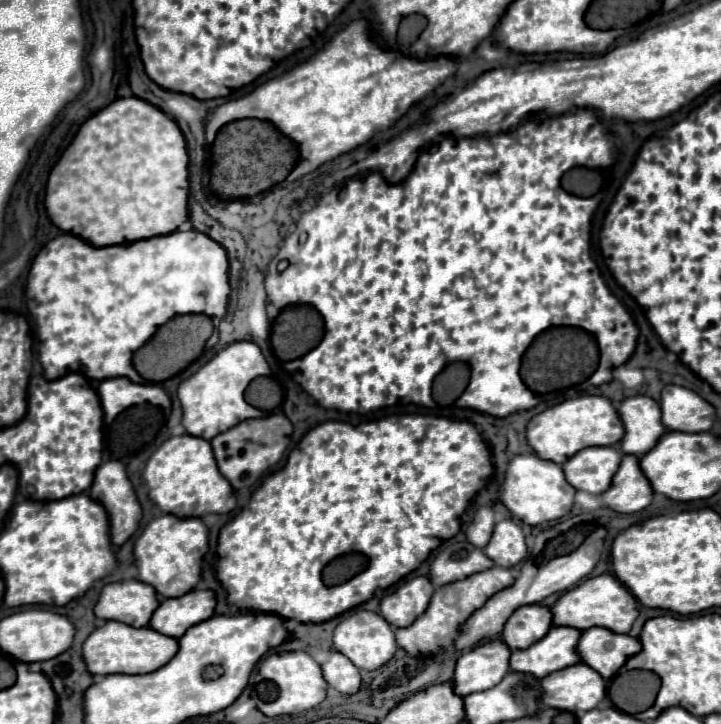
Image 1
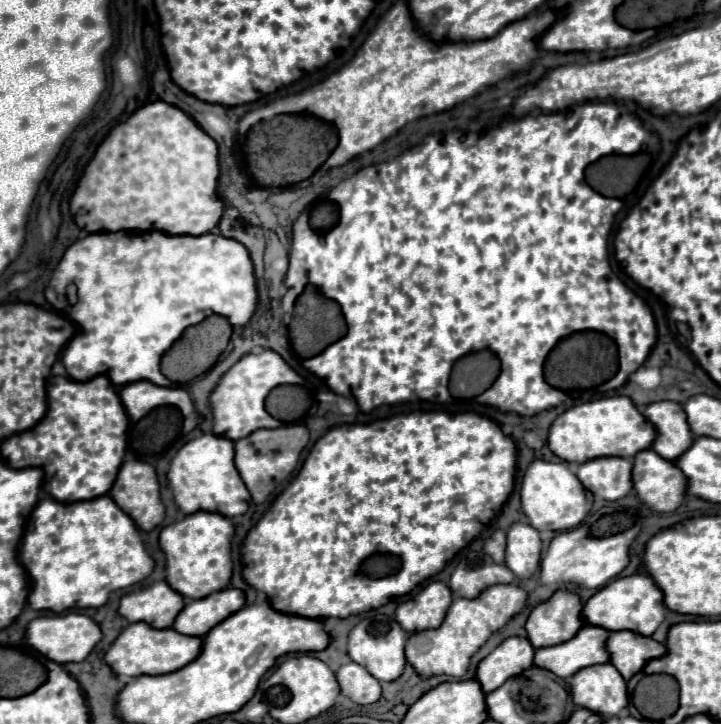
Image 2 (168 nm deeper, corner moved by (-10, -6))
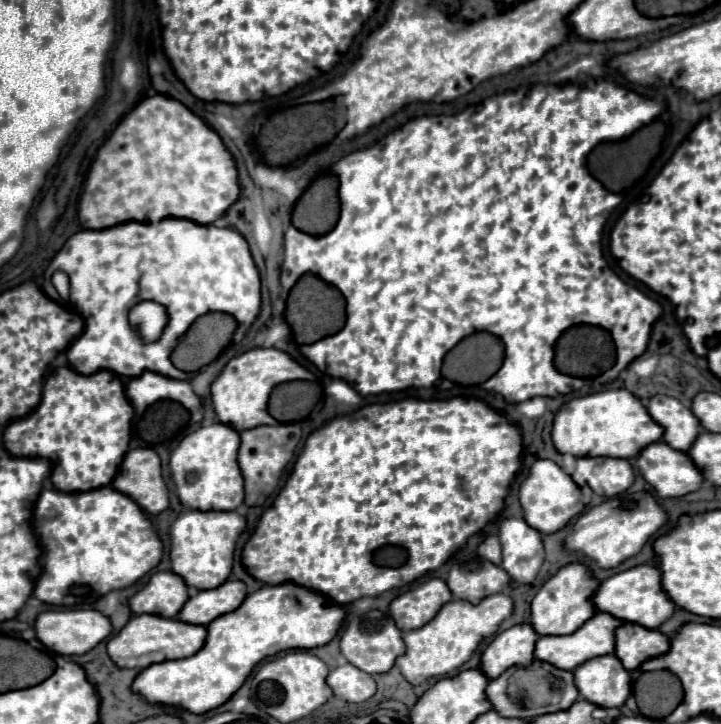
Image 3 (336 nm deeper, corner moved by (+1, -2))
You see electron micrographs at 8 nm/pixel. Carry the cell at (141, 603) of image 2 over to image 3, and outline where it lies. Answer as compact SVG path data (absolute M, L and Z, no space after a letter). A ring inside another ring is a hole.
M155 572L143 590L129 598L129 608L133 614L157 614L163 618L175 618L187 598L187 586L177 574Z

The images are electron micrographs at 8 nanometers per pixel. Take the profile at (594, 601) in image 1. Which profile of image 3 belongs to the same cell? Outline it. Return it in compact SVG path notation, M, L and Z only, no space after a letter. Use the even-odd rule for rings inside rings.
M641 564L603 580L599 588L593 592L591 602L597 612L607 612L621 622L633 622L645 628L657 628L675 610L675 604L667 598L667 594L661 588L661 572L651 564Z

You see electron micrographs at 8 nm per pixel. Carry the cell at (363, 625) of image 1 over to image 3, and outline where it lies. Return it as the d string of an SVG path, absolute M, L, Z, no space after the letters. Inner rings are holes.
M371 610L367 614L359 614L353 616L341 636L341 654L359 670L367 672L367 674L381 674L381 672L389 672L395 664L395 658L401 656L405 652L405 644L401 640L401 632L397 630L393 618L389 618L389 614L379 612L379 610Z

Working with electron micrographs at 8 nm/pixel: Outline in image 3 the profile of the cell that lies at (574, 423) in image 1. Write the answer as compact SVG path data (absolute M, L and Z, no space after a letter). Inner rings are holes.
M605 390L563 404L553 418L551 440L557 452L571 456L635 458L641 448L661 440L663 428L649 416L647 408L627 390Z

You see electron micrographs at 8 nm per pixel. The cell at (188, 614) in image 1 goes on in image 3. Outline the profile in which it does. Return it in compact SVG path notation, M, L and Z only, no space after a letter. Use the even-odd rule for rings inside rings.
M227 580L219 588L195 592L177 614L177 620L207 626L217 616L233 612L245 600L245 596L247 588L243 582Z

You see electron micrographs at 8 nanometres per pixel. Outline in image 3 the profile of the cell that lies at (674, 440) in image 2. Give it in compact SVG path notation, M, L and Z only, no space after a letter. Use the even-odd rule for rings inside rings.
M657 394L649 400L647 412L659 426L663 426L663 440L673 450L689 450L693 438L697 438L697 434L701 432L699 420L677 398Z

